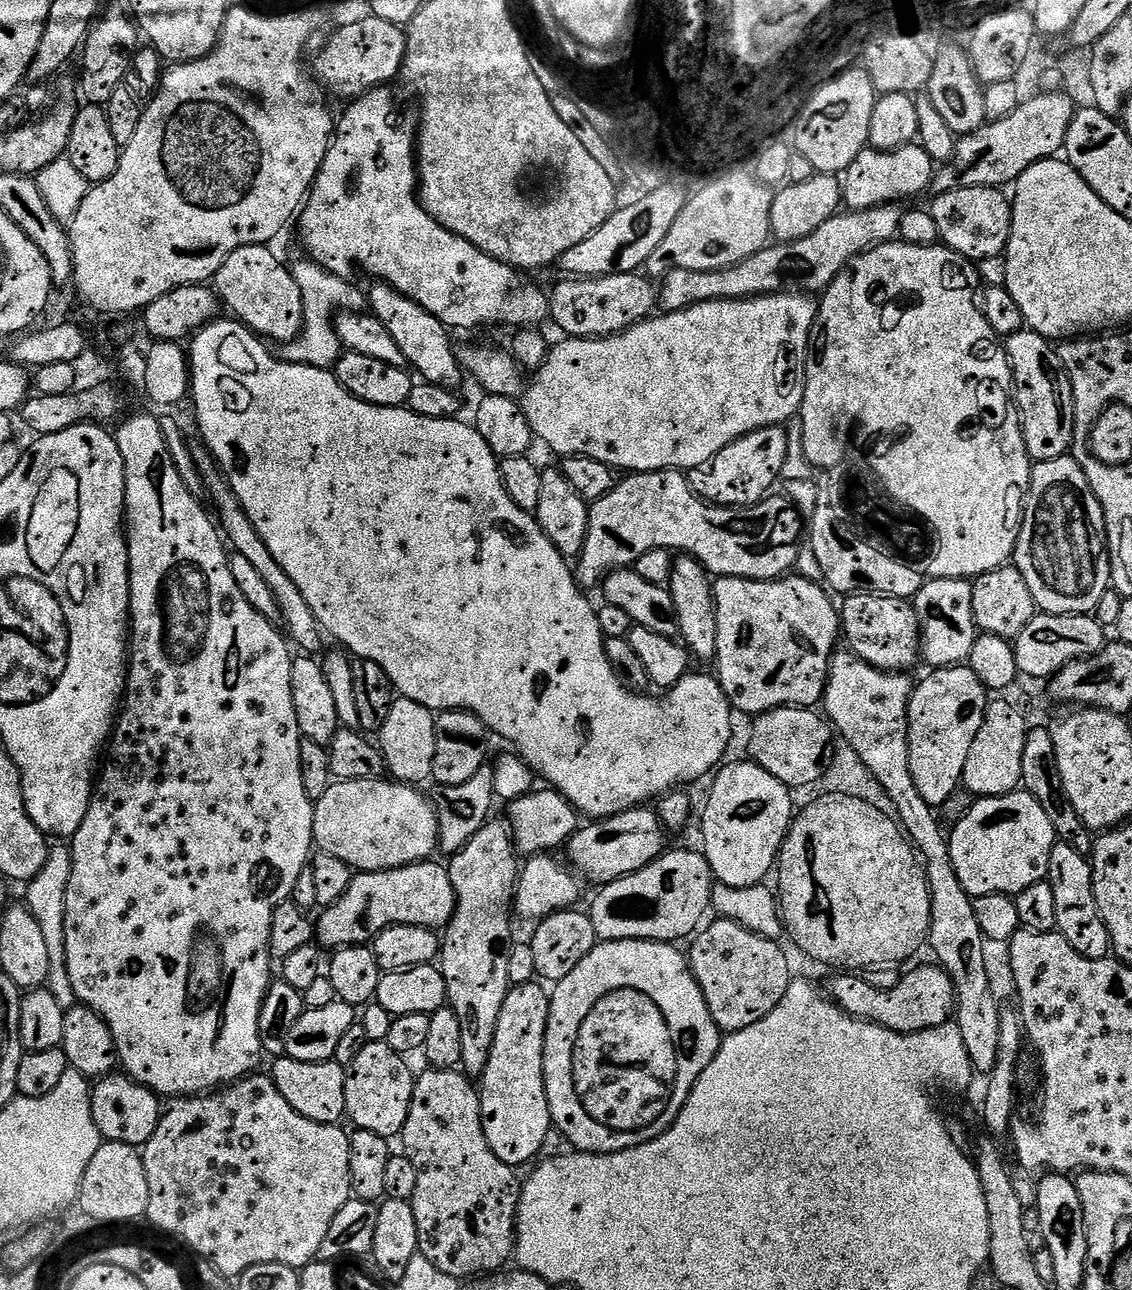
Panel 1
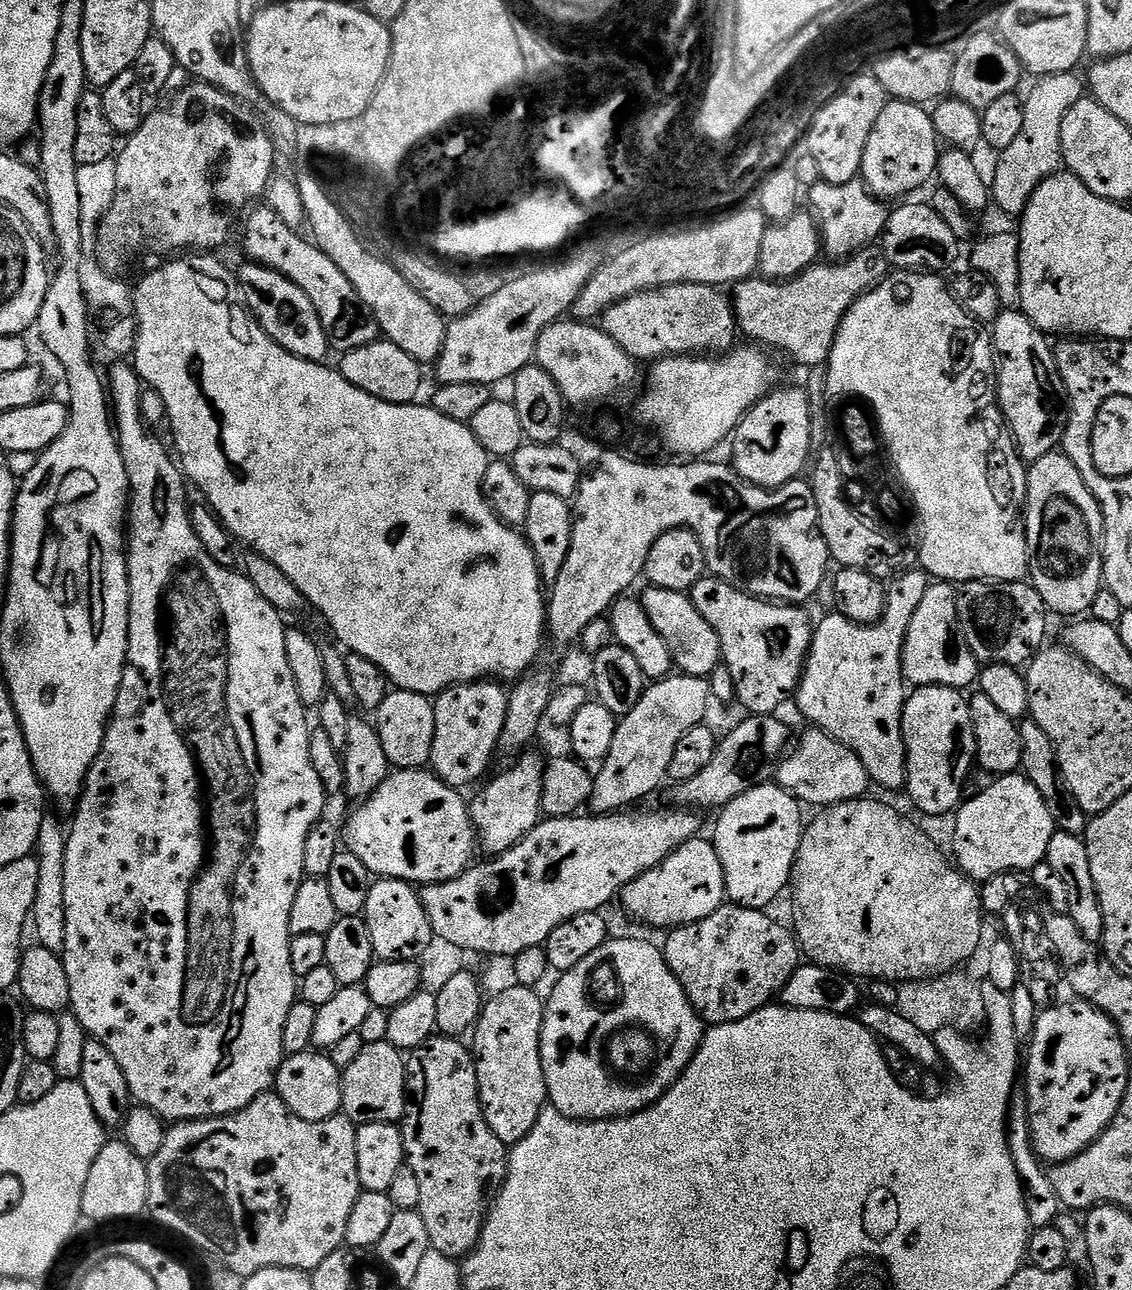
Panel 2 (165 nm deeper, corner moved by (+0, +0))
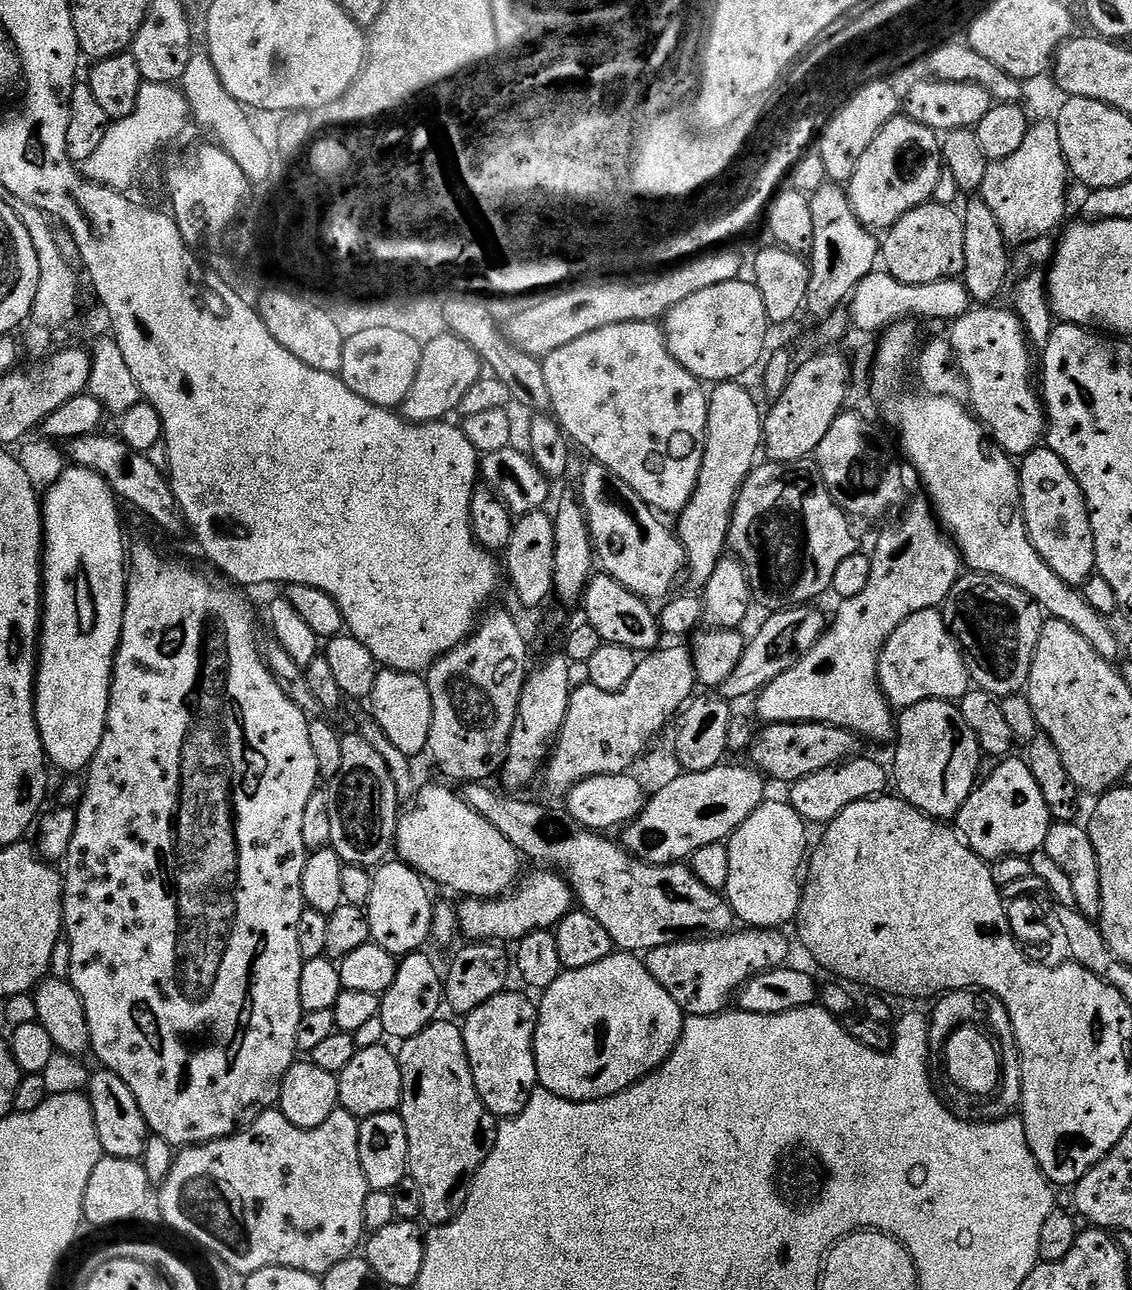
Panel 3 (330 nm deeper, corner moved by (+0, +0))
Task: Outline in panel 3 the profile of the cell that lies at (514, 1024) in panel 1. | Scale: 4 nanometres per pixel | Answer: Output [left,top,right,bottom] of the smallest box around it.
[462,990,538,1118]

